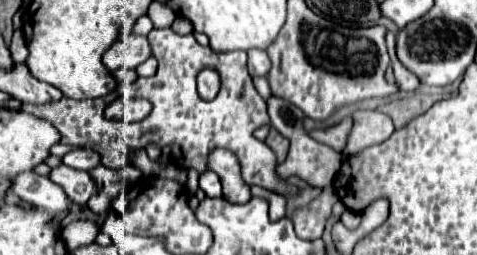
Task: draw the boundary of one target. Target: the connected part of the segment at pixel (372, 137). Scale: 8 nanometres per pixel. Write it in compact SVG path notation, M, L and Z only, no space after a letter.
M357 111L353 115L355 125L349 135L347 147L343 151L345 157L357 155L359 151L377 145L385 141L393 133L393 121L391 119L379 119L379 113L367 113L367 111Z

